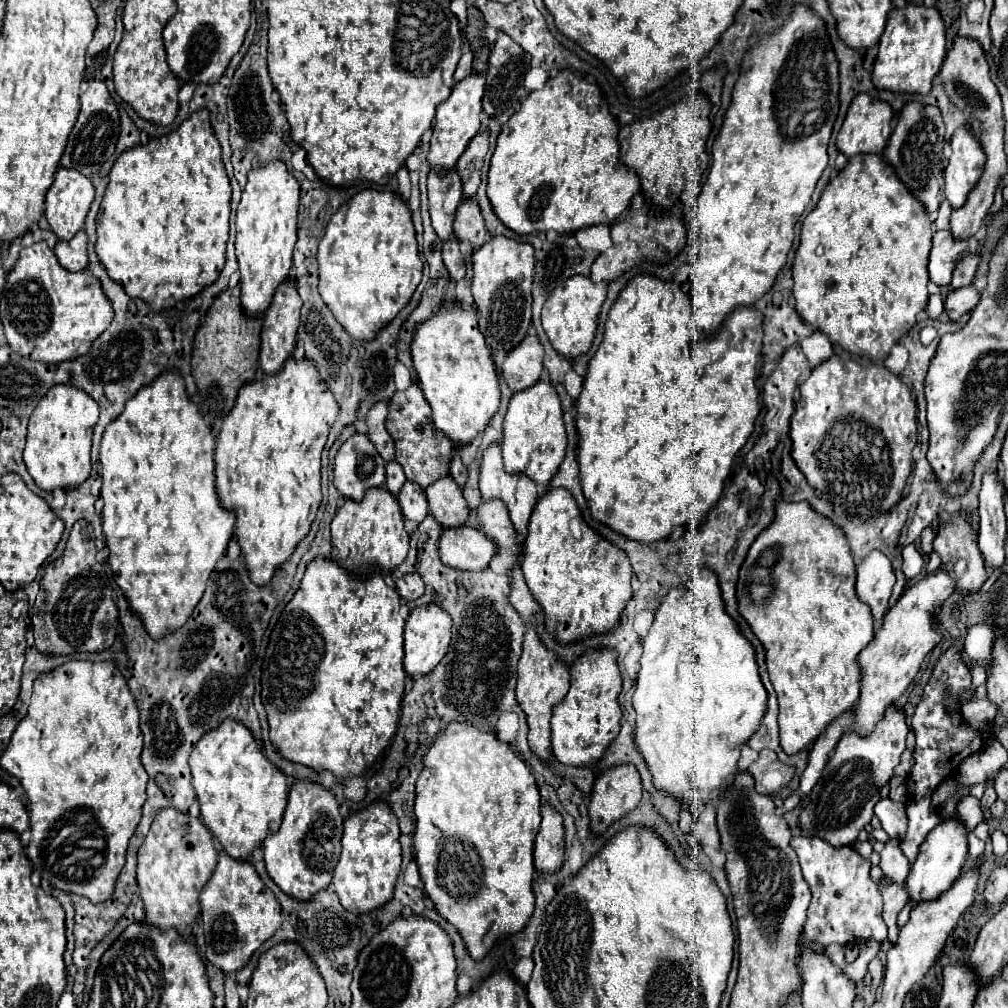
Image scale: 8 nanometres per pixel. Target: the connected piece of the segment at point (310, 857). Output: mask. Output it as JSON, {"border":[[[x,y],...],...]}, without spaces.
{"border":[[[297,780],[289,790],[289,802],[279,830],[269,832],[269,836],[263,840],[265,866],[269,876],[285,894],[295,896],[297,900],[309,900],[315,892],[327,888],[331,882],[331,874],[335,870],[341,852],[341,834],[343,834],[343,816],[339,814],[339,802],[335,794],[317,782]]]}

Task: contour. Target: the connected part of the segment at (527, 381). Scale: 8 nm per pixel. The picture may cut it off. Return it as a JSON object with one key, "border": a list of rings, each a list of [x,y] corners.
{"border":[[[529,332],[529,336],[523,340],[523,344],[519,344],[519,348],[513,348],[505,362],[503,362],[503,378],[509,384],[511,392],[519,392],[529,388],[531,384],[535,384],[543,374],[543,344],[539,340],[539,336],[535,336],[535,332]]]}

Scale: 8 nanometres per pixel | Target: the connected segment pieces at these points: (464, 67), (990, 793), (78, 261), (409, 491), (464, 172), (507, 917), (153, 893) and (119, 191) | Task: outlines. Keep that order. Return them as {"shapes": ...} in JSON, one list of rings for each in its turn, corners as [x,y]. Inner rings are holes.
{"shapes":[[[[465,46],[465,48],[463,48],[463,56],[461,56],[461,60],[459,60],[459,64],[457,64],[457,70],[455,70],[455,80],[457,80],[457,82],[459,82],[461,78],[469,76],[469,72],[473,72],[473,70],[471,70],[471,62],[473,62],[473,52],[471,52],[469,46]]],[[[987,778],[985,784],[987,784],[987,788],[985,788],[985,794],[983,794],[983,798],[981,798],[981,806],[983,806],[983,810],[985,810],[985,818],[989,820],[989,818],[991,818],[991,816],[989,816],[989,804],[993,804],[993,802],[997,800],[997,794],[995,794],[995,788],[993,788],[993,778]]],[[[79,230],[71,240],[57,242],[55,256],[63,268],[77,272],[87,268],[87,234],[85,230]]],[[[407,480],[401,488],[401,492],[397,494],[397,500],[401,504],[401,512],[407,520],[415,520],[415,522],[423,522],[423,518],[429,512],[429,504],[427,504],[427,496],[425,490],[419,488],[419,484],[411,484],[411,480]]],[[[483,128],[475,140],[471,140],[471,144],[467,146],[467,152],[463,152],[463,156],[459,158],[457,164],[457,172],[463,180],[463,196],[465,198],[473,198],[477,188],[479,188],[479,176],[481,176],[481,166],[483,166],[483,158],[489,150],[489,128]]],[[[453,720],[453,724],[445,726],[439,732],[439,736],[433,740],[431,748],[427,748],[427,752],[423,756],[423,770],[417,780],[417,800],[415,800],[415,816],[417,816],[417,826],[415,826],[415,836],[413,836],[415,860],[417,860],[417,866],[421,872],[421,880],[425,884],[425,894],[433,900],[437,912],[441,916],[445,916],[459,930],[459,934],[463,936],[463,940],[467,944],[471,958],[475,958],[475,960],[481,960],[493,948],[493,944],[499,936],[519,932],[527,924],[527,920],[535,908],[535,896],[531,892],[531,882],[537,872],[535,864],[533,864],[533,842],[535,842],[539,824],[541,824],[539,808],[541,808],[541,796],[539,796],[535,776],[531,774],[531,770],[527,770],[527,764],[521,758],[521,754],[517,754],[511,744],[501,742],[495,732],[483,732],[483,730],[475,728],[473,724],[463,724],[463,722]]],[[[175,808],[157,812],[151,830],[137,852],[137,884],[143,898],[147,920],[161,930],[177,928],[181,934],[195,922],[201,904],[199,894],[217,864],[213,834],[201,822]]],[[[199,110],[191,118],[181,122],[177,130],[173,130],[165,136],[153,138],[147,144],[133,146],[133,148],[125,150],[115,160],[115,164],[109,172],[109,184],[107,184],[107,190],[105,190],[105,196],[103,196],[103,204],[101,204],[103,212],[99,214],[99,220],[97,220],[97,256],[99,256],[101,264],[107,268],[109,276],[115,282],[123,284],[123,288],[127,290],[129,296],[135,296],[135,298],[141,298],[141,300],[149,302],[153,310],[173,308],[179,300],[195,296],[205,286],[213,284],[217,280],[219,272],[223,270],[225,244],[227,244],[227,236],[229,236],[229,214],[231,214],[229,202],[231,202],[231,184],[229,184],[229,178],[227,178],[227,172],[225,172],[225,164],[221,160],[221,144],[215,138],[215,132],[211,132],[211,122],[209,122],[209,116],[207,116],[207,110]]]]}

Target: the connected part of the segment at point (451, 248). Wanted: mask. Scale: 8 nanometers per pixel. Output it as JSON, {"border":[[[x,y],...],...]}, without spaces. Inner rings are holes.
{"border":[[[451,236],[451,240],[443,242],[443,262],[455,282],[465,276],[465,262],[459,252],[459,242],[455,240],[455,236]]]}

